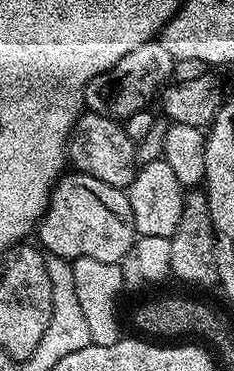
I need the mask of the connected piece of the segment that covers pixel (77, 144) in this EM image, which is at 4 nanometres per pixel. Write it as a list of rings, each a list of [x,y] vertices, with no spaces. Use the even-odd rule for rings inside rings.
[[[89,110],[77,118],[73,132],[69,135],[68,162],[74,172],[95,177],[95,181],[104,181],[112,187],[127,189],[137,176],[137,144],[127,137],[124,126],[118,120],[108,119],[96,110]]]

